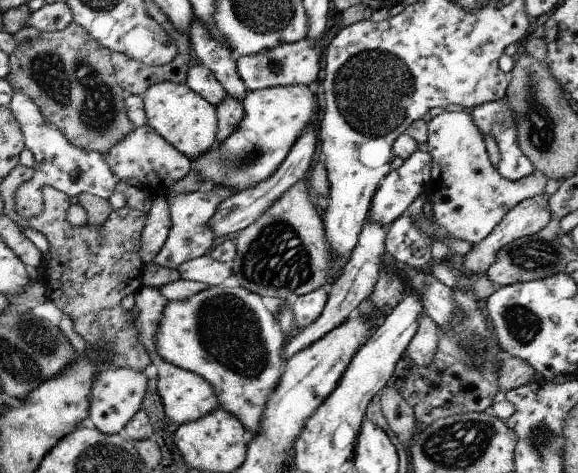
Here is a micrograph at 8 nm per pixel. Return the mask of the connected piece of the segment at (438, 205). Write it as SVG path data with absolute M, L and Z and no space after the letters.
M449 108L438 110L433 118L427 123L427 143L430 155L433 157L431 179L425 187L427 198L432 203L433 219L442 228L448 230L451 237L463 239L468 243L478 243L485 238L502 221L502 218L509 210L518 203L544 193L544 187L548 178L538 170L529 176L512 181L500 176L498 168L495 168L488 159L484 135L475 126L470 113L464 109Z

